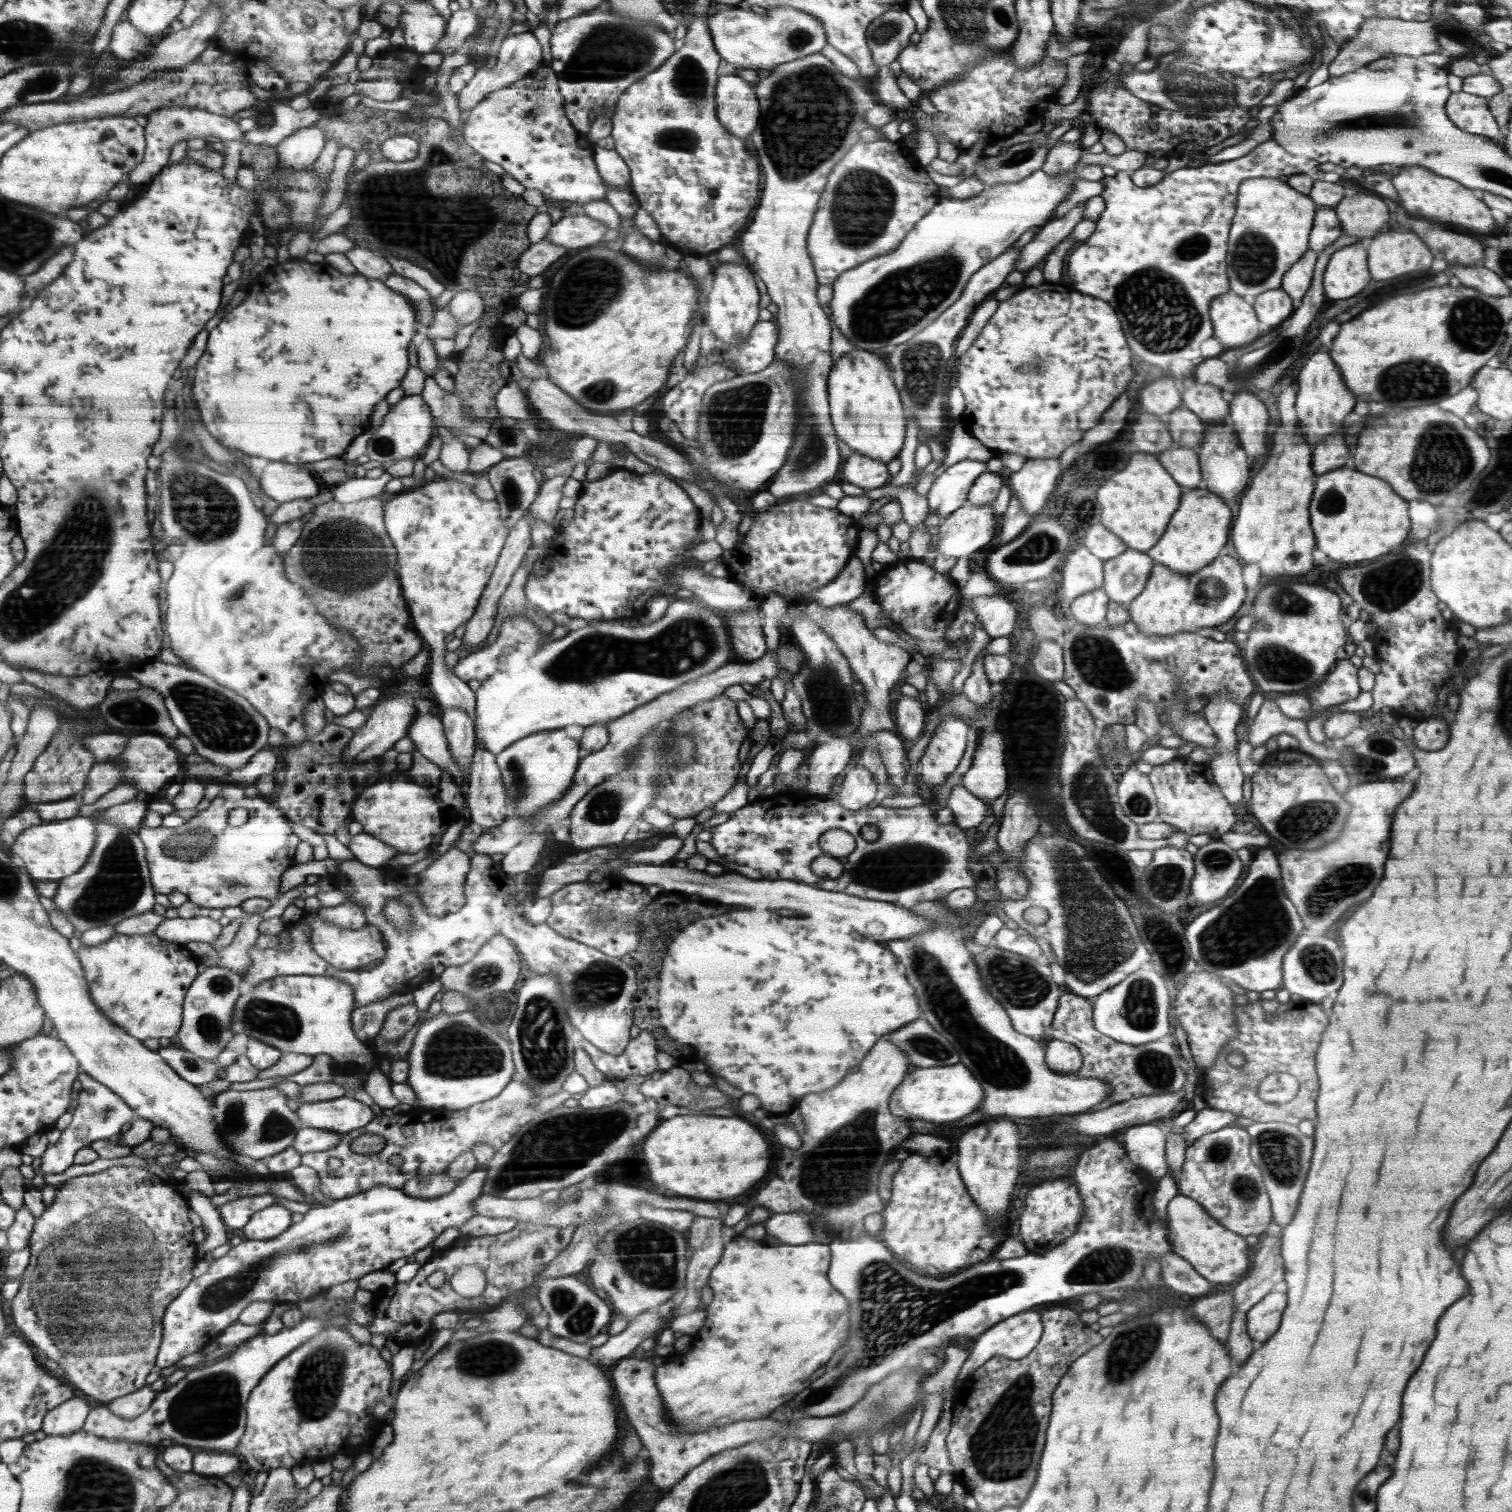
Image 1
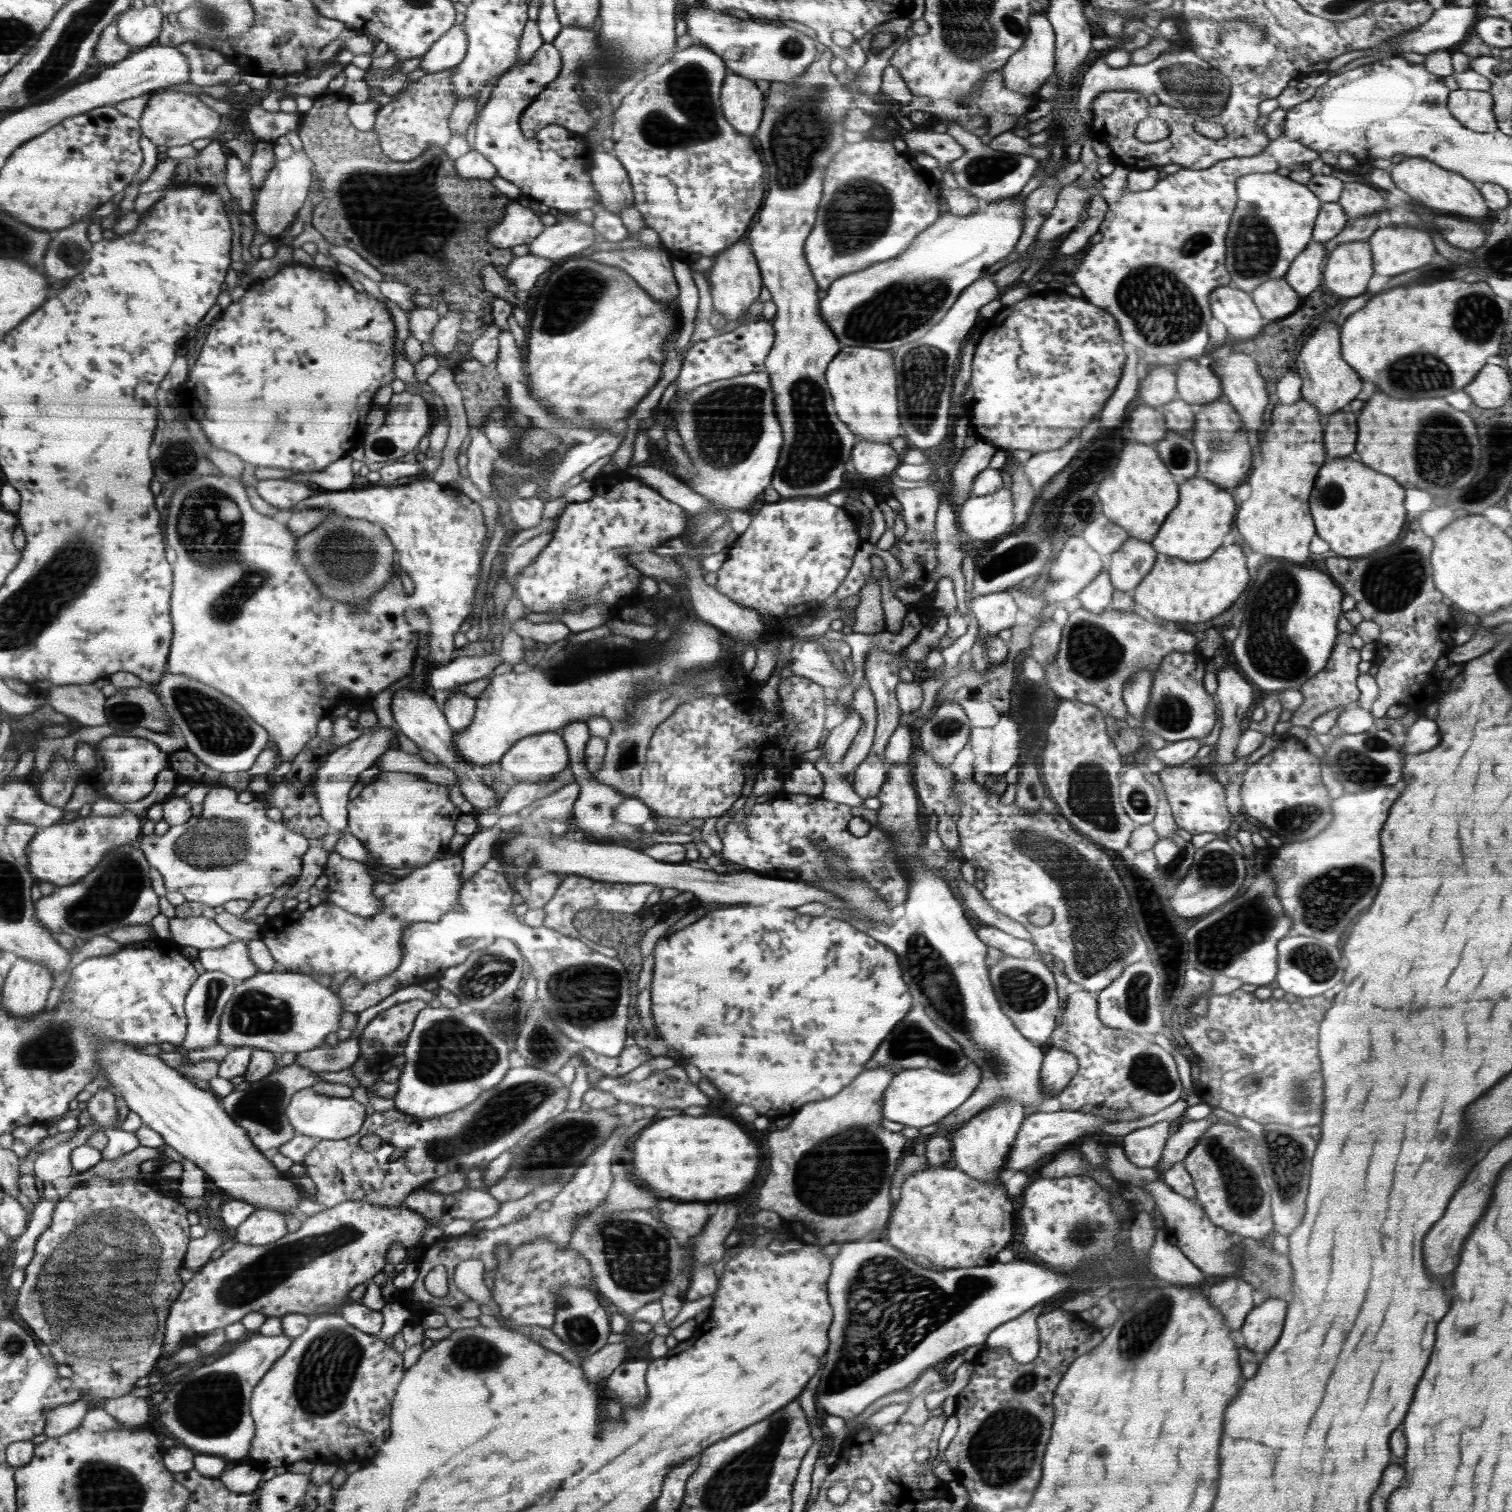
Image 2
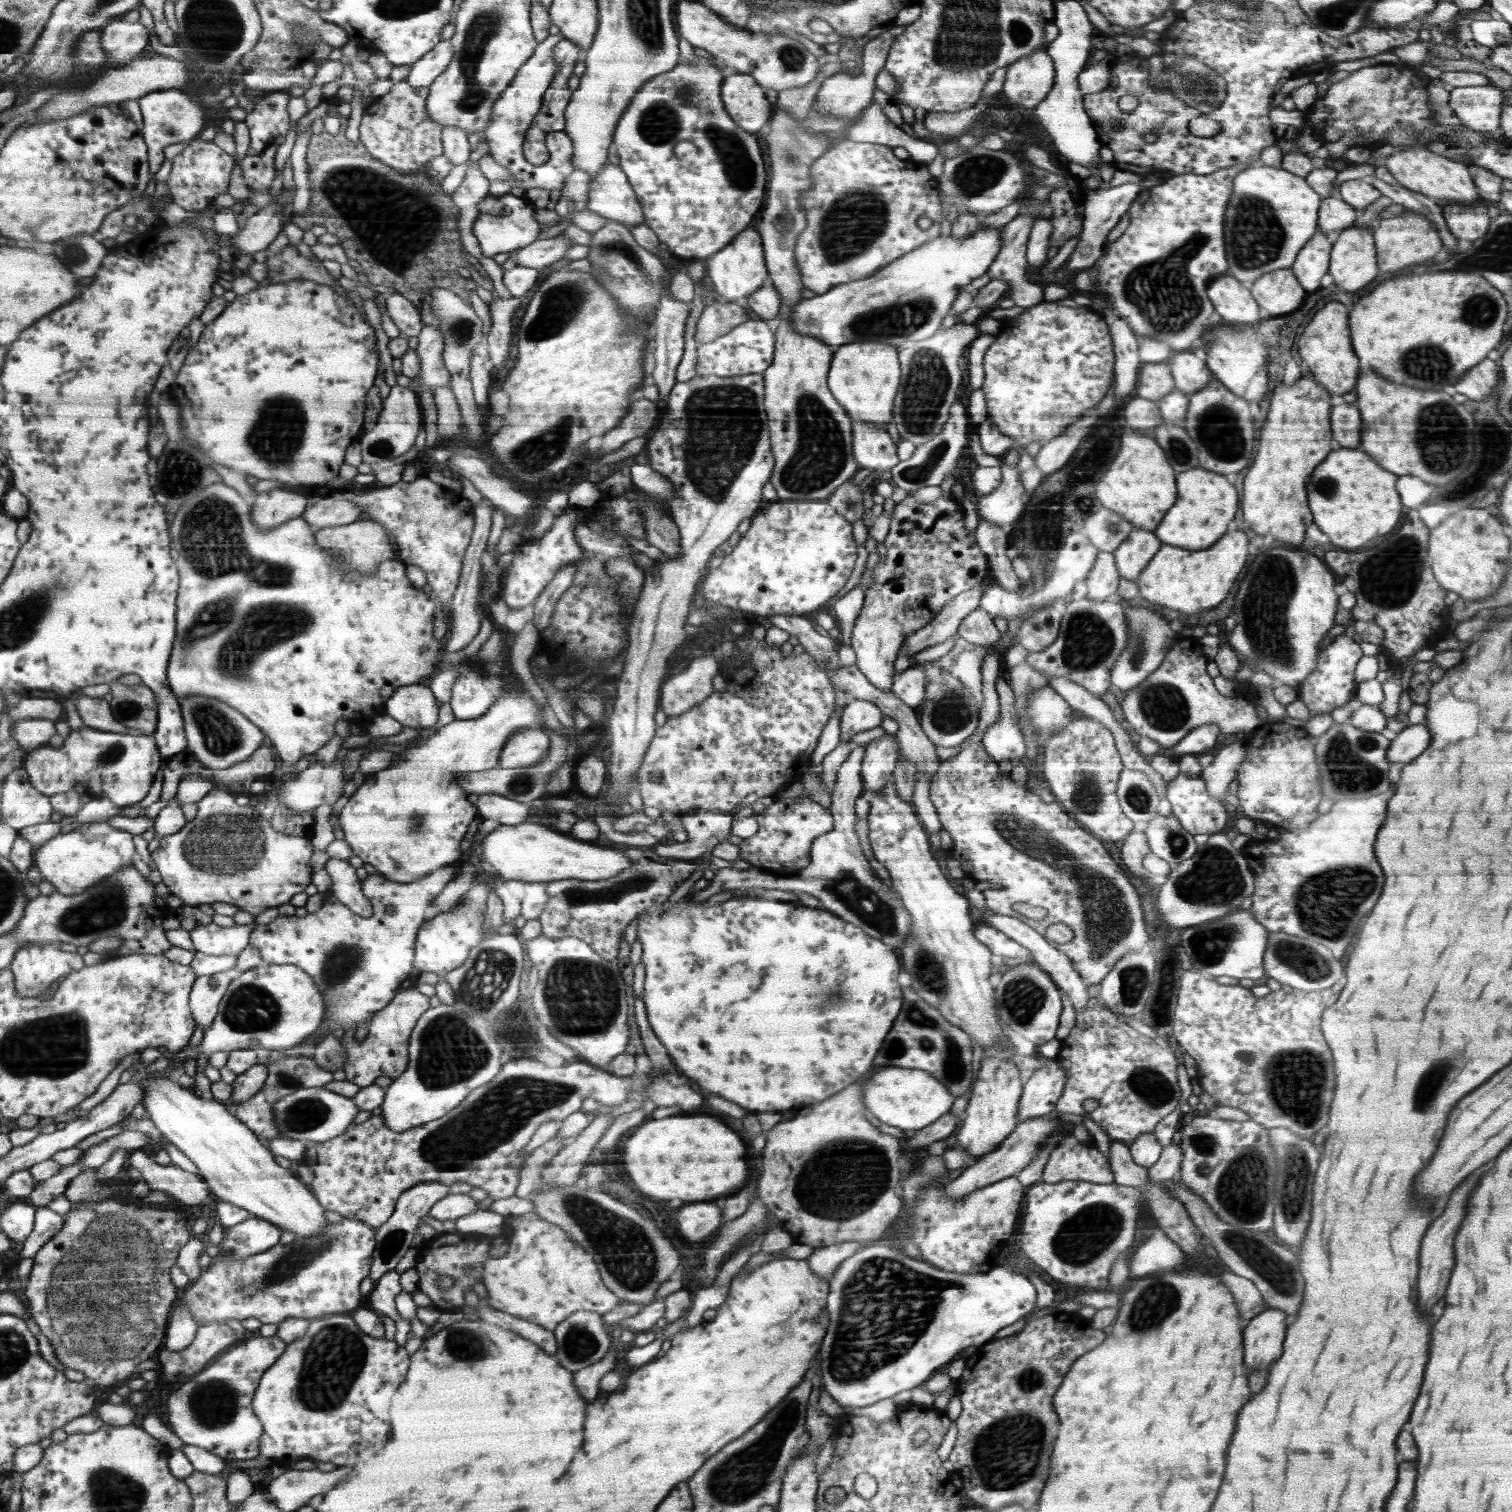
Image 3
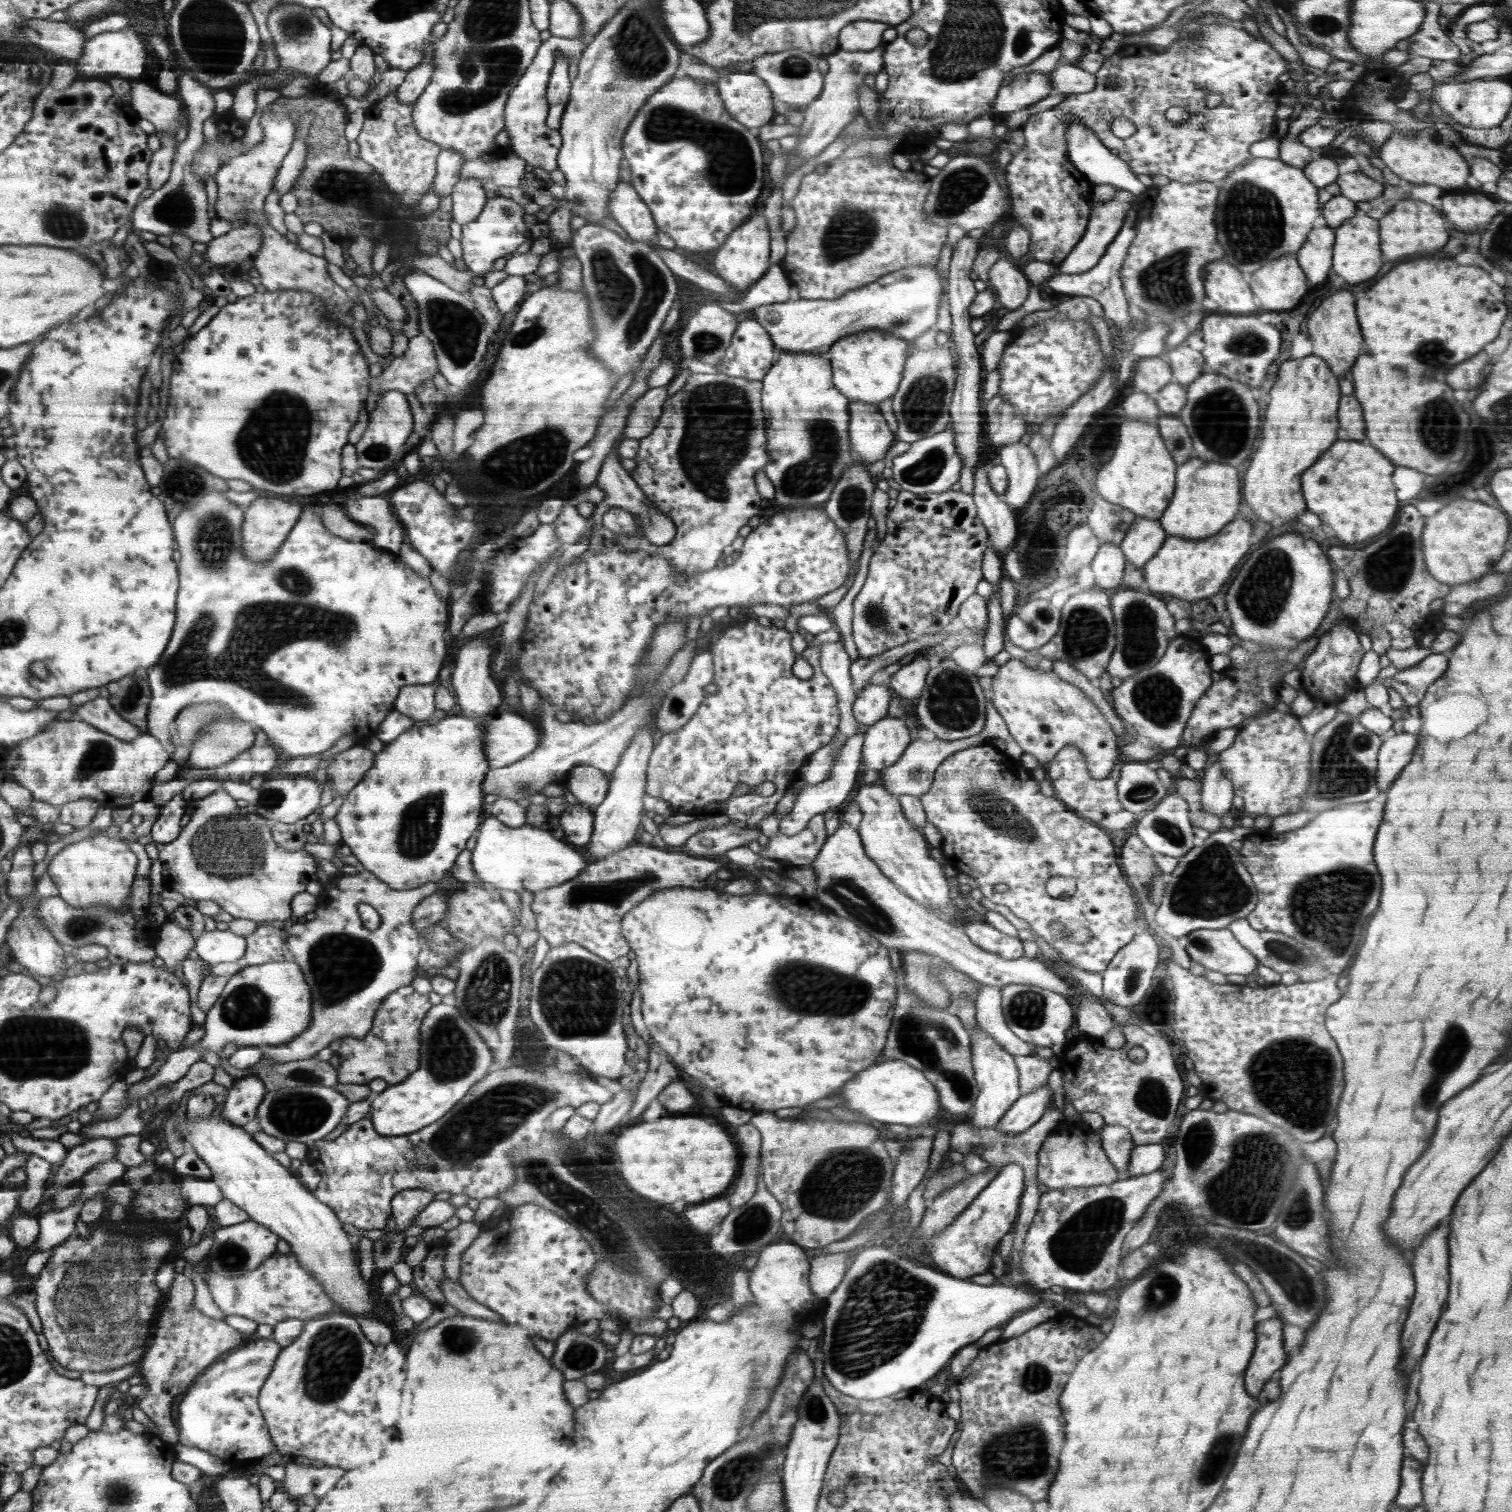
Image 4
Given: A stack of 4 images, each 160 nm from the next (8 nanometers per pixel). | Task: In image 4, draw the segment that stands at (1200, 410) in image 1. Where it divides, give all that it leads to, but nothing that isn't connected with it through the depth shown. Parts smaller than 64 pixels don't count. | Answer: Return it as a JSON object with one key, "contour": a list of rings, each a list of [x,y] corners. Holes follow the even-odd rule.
{"contour":[[[1189,346],[1170,348],[1164,358],[1170,365],[1173,380],[1183,385],[1193,383],[1206,370],[1203,354]]]}

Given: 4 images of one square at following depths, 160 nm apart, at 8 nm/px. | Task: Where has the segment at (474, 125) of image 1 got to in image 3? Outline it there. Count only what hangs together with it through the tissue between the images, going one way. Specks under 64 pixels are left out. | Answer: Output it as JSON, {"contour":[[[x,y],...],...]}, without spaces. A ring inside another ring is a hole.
{"contour":[[[561,34],[548,35],[540,44],[533,56],[526,61],[511,85],[501,94],[501,98],[494,103],[492,119],[482,132],[484,139],[490,148],[489,155],[494,160],[508,169],[512,178],[522,182],[527,190],[530,188],[545,188],[545,190],[558,191],[562,194],[563,182],[572,171],[575,170],[572,158],[573,144],[565,130],[552,131],[546,135],[545,145],[549,150],[550,158],[544,164],[534,165],[526,160],[524,145],[526,133],[531,128],[530,123],[541,111],[543,96],[548,90],[554,75],[553,48],[563,39]]]}

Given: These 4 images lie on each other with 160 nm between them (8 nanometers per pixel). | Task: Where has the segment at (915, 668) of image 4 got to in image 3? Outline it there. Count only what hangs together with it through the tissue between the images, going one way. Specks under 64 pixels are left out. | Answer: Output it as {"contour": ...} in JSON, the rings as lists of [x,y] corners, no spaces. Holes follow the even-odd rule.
{"contour":[[[913,664],[904,672],[897,673],[891,690],[902,702],[918,710],[925,697],[924,666]]]}

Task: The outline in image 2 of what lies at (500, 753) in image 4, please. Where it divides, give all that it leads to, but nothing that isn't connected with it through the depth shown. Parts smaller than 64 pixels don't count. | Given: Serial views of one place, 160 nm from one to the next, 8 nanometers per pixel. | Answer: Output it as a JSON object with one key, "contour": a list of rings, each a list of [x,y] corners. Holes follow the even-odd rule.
{"contour":[[[548,731],[517,740],[498,763],[512,782],[540,783],[561,774],[572,762],[569,760],[569,749],[564,735]]]}

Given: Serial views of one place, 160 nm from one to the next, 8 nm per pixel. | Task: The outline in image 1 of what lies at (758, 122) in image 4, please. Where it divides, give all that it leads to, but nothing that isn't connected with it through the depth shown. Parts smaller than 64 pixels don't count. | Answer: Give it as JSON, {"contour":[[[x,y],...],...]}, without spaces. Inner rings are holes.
{"contour":[[[726,75],[718,80],[716,103],[720,121],[730,133],[744,138],[754,132],[758,124],[757,95],[752,86],[739,76]]]}

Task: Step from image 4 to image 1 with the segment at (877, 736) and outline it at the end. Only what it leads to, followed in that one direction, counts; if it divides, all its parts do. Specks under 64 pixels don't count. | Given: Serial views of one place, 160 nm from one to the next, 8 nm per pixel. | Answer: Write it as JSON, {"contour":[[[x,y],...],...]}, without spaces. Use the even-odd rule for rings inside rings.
{"contour":[[[855,764],[853,769],[843,775],[843,782],[839,784],[839,797],[836,799],[846,810],[860,810],[875,803],[877,782],[869,770]]]}

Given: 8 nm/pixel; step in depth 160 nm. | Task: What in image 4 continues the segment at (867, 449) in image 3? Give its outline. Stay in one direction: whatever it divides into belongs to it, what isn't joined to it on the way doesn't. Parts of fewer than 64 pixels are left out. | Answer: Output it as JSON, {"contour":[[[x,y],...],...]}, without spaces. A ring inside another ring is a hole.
{"contour":[[[853,402],[851,412],[850,441],[853,442],[854,453],[864,463],[874,464],[891,451],[894,434],[886,426],[878,407]]]}

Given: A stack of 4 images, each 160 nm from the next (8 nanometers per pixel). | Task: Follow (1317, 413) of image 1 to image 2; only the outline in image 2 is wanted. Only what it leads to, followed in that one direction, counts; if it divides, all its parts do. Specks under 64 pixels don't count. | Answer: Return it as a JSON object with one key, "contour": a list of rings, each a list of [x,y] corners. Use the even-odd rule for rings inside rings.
{"contour":[[[1325,322],[1317,327],[1301,348],[1295,364],[1303,382],[1301,399],[1310,402],[1321,417],[1348,408],[1362,390],[1359,374],[1343,359],[1340,330],[1334,322]]]}

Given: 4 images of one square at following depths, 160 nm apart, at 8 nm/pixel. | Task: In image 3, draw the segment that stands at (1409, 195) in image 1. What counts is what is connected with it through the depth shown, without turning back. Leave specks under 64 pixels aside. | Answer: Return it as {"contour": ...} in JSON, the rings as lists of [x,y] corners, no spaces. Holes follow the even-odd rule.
{"contour":[[[1414,144],[1414,147],[1407,150],[1393,152],[1385,160],[1385,167],[1399,184],[1419,194],[1438,198],[1444,202],[1464,202],[1468,205],[1472,205],[1472,202],[1476,204],[1476,200],[1480,198],[1470,166],[1437,155],[1419,144]]]}

